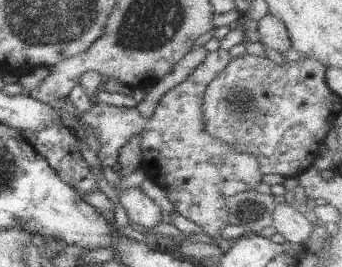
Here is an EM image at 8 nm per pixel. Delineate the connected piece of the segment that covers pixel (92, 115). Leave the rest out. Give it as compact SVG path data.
M219 49L209 52L204 61L174 90L162 95L158 107L147 118L135 107L113 106L106 103L93 103L93 106L82 112L82 120L92 127L98 135L101 150L98 157L103 167L112 167L117 163L119 149L126 145L133 137L141 138L143 163L140 167L146 177L153 180L167 194L170 203L180 214L197 223L212 239L220 239L223 227L229 224L229 197L248 190L254 190L262 182L263 173L260 171L259 161L256 156L246 152L239 152L232 144L210 135L205 128L206 120L202 115L203 96L207 86L213 79L224 71L224 68L233 60L228 51Z

